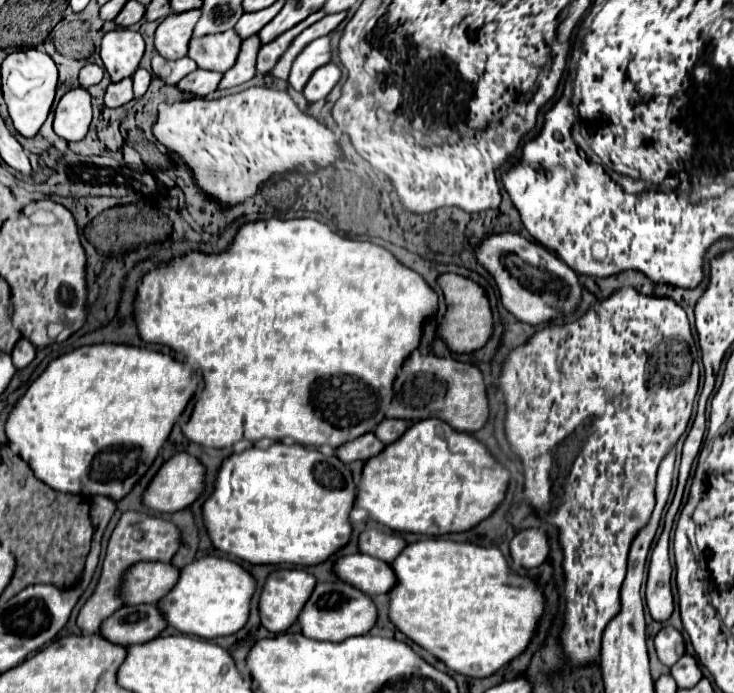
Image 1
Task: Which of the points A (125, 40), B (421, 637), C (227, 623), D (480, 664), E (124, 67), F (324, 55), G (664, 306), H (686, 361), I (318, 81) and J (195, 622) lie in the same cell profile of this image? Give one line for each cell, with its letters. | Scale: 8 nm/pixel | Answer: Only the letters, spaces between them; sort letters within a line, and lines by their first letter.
A E
B D
C J
F
G H
I

